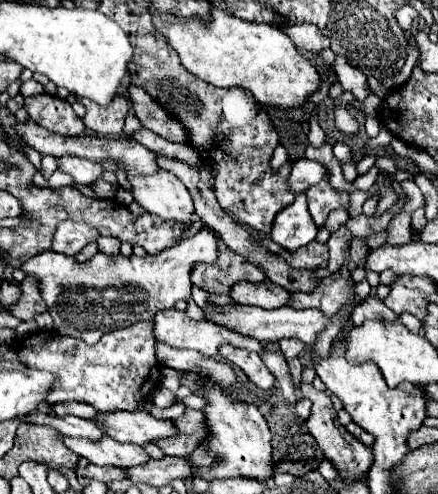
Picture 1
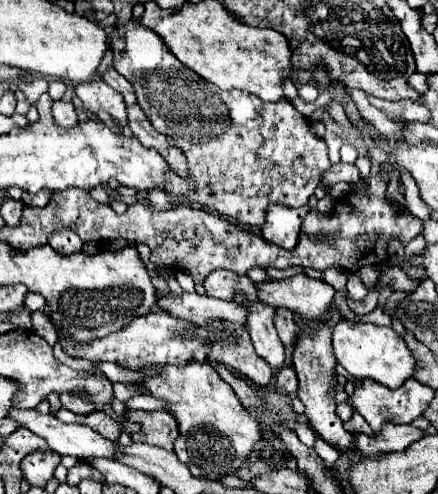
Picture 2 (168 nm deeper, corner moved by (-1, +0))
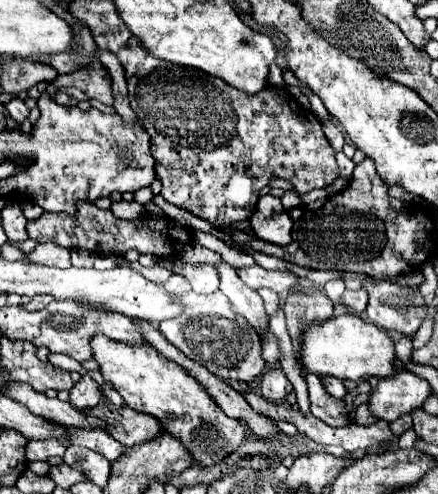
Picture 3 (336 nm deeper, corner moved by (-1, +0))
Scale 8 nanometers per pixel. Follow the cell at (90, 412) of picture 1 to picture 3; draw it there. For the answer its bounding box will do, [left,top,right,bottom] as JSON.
[70,376,100,410]

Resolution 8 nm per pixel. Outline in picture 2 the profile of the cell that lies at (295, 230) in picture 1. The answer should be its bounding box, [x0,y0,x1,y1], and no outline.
[260,204,308,250]

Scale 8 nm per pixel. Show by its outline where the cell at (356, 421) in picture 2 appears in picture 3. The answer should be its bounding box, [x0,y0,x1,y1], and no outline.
[354,404,376,426]

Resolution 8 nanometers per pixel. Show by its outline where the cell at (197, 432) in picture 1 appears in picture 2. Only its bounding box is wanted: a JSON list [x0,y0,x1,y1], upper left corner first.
[128,410,178,450]

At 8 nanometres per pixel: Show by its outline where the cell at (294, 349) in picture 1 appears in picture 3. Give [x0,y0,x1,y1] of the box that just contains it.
[258,290,280,316]

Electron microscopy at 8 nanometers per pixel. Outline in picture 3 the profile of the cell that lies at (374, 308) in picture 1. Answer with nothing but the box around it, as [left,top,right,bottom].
[342,288,368,314]

